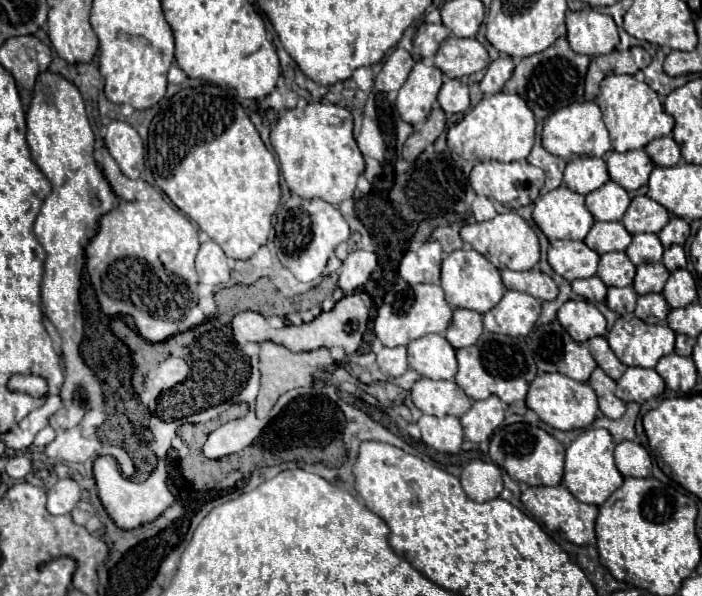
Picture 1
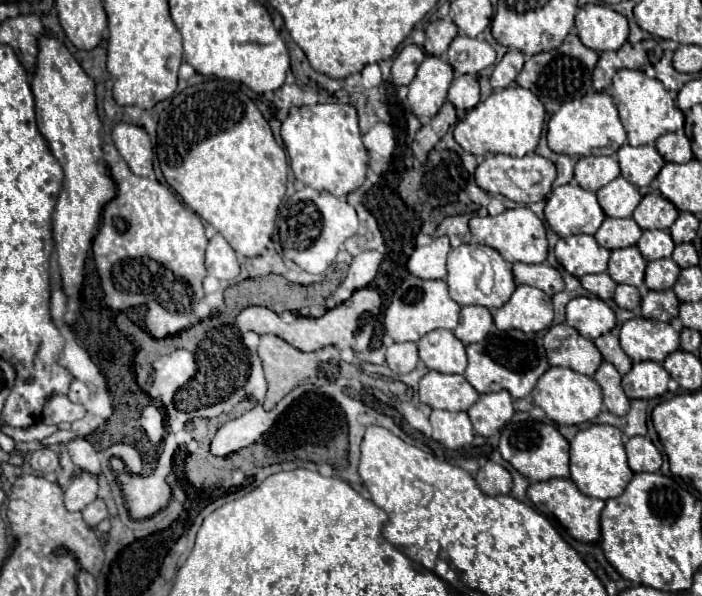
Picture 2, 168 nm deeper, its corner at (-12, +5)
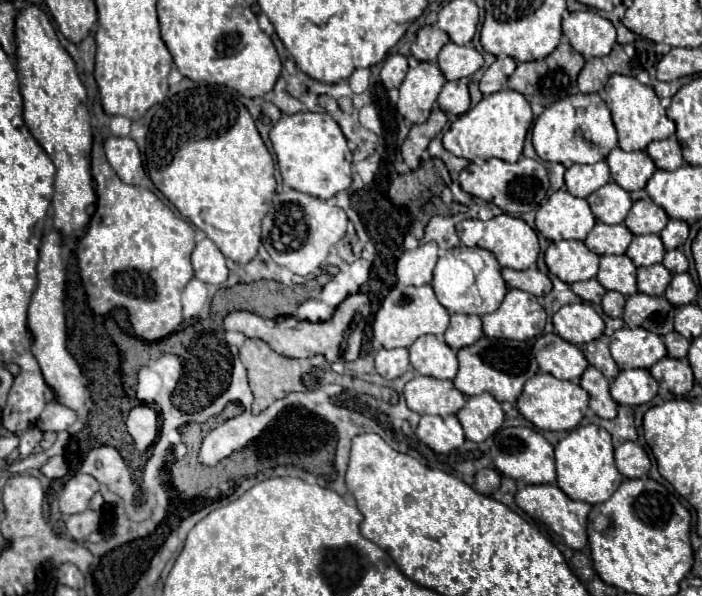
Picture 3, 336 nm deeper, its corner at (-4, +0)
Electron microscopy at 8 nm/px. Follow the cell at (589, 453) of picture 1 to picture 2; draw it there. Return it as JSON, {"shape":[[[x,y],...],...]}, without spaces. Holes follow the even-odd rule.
{"shape":[[[592,425],[576,433],[570,443],[570,479],[578,485],[584,495],[598,497],[602,501],[618,497],[628,481],[634,477],[626,463],[622,431],[612,425]]]}

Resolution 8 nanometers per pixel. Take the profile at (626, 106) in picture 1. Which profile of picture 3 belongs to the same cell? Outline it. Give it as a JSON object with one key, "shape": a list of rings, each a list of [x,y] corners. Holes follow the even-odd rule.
{"shape":[[[614,74],[610,76],[604,90],[605,92],[599,92],[599,94],[612,112],[612,120],[614,120],[614,126],[618,132],[618,146],[622,150],[626,150],[626,152],[644,150],[650,142],[668,138],[674,134],[676,126],[674,126],[674,122],[670,122],[666,118],[666,110],[662,108],[658,96],[654,94],[654,90],[650,86],[640,84],[632,76]]]}

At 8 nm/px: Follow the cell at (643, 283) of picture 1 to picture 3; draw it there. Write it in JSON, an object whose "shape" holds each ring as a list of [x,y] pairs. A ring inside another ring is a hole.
{"shape":[[[662,264],[638,268],[638,290],[644,294],[662,296],[666,286],[670,284],[670,278],[672,278],[672,274]]]}

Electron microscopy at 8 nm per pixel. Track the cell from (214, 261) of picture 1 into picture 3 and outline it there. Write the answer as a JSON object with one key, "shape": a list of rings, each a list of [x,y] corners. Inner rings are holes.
{"shape":[[[204,238],[202,242],[196,244],[192,252],[192,266],[194,266],[194,276],[206,284],[220,286],[228,278],[226,258],[210,238]]]}

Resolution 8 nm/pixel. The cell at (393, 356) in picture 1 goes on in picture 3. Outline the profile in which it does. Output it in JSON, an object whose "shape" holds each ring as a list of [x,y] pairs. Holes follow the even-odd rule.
{"shape":[[[382,348],[376,354],[376,370],[384,380],[394,380],[408,370],[408,348]]]}

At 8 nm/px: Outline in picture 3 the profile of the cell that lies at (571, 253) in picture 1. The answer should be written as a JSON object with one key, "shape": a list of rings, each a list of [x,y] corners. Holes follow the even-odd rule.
{"shape":[[[558,240],[546,250],[546,266],[550,274],[566,284],[596,278],[598,254],[588,250],[580,240]]]}

